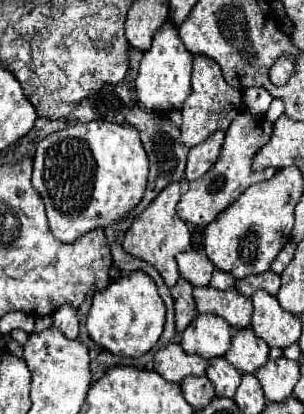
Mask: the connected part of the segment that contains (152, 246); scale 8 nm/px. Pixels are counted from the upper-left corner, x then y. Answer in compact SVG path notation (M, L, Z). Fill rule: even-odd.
M169 183L151 201L151 205L139 217L133 219L129 231L125 233L125 239L123 239L123 247L127 249L127 253L155 265L155 269L159 269L161 277L165 279L165 283L169 287L173 287L179 279L179 269L177 269L177 263L175 263L175 255L179 251L185 251L191 243L189 225L183 219L179 219L177 211L175 211L175 207L179 203L179 197L181 197L181 185L179 183Z

